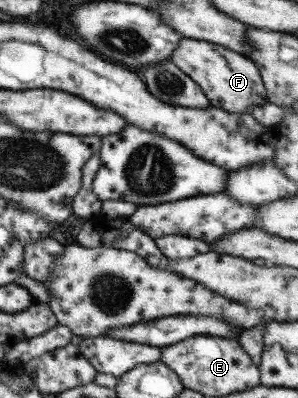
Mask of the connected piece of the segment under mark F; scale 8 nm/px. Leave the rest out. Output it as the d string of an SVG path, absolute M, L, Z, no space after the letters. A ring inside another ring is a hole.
M182 38L176 48L172 50L169 57L174 66L182 70L186 77L190 76L192 82L200 86L200 90L206 94L210 106L224 110L228 113L250 113L254 106L267 104L265 88L258 69L252 60L240 53L233 52L219 46L202 42L202 40L192 40L192 38Z

